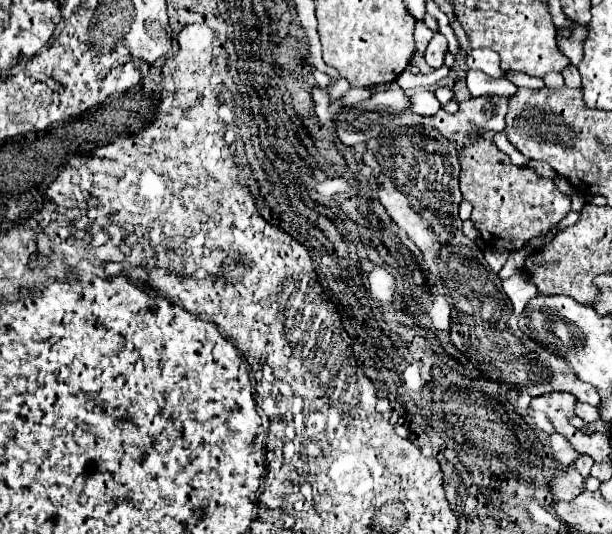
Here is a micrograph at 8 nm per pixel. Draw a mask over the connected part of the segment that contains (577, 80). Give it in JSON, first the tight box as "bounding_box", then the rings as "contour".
{"bounding_box":[561,65,581,88],"contour":[[[569,65],[561,72],[565,85],[570,88],[581,87],[581,76],[576,66]]]}

